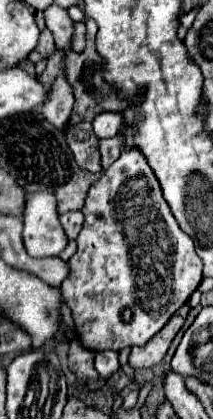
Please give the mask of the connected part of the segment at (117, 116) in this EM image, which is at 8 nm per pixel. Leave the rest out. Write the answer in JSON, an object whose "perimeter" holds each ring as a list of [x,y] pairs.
{"perimeter":[[[108,111],[108,113],[100,113],[92,125],[94,125],[94,131],[96,135],[102,139],[102,137],[114,137],[120,133],[120,129],[124,127],[126,119],[122,113],[116,113],[116,111]]]}

